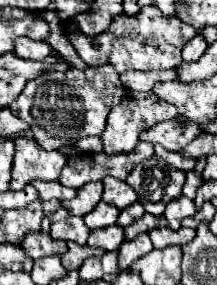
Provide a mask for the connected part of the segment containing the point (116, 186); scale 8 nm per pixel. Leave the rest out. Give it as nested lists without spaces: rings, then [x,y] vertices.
[[[106,176],[106,178],[102,180],[102,184],[104,184],[102,202],[114,204],[114,206],[120,208],[120,210],[136,202],[136,192],[134,192],[134,188],[128,186],[126,182],[120,182],[120,180],[116,180],[116,178]]]

